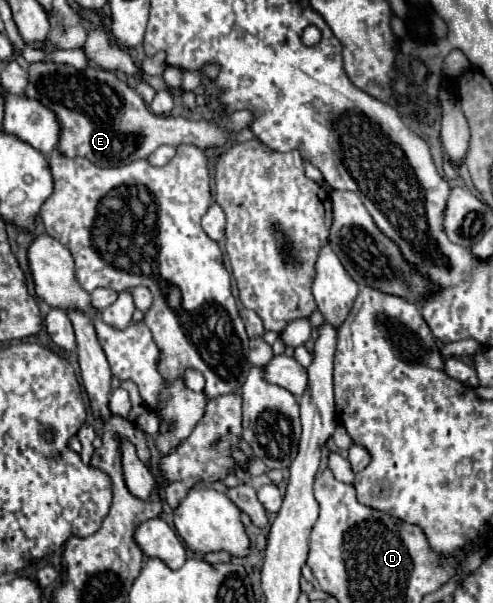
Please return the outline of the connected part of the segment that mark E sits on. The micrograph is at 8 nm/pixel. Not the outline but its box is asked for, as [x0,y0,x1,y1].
[22,63,252,167]

